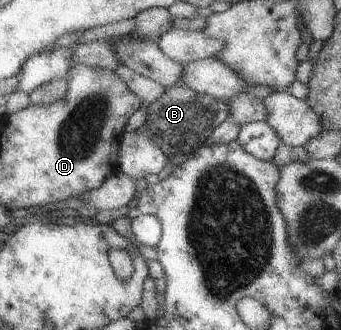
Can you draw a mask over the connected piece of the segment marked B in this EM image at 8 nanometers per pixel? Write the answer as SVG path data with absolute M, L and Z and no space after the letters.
M181 85L165 87L161 96L145 105L145 109L146 114L140 130L145 131L145 136L149 136L149 140L157 144L168 159L191 154L207 140L212 127L229 118L226 99L199 94Z

